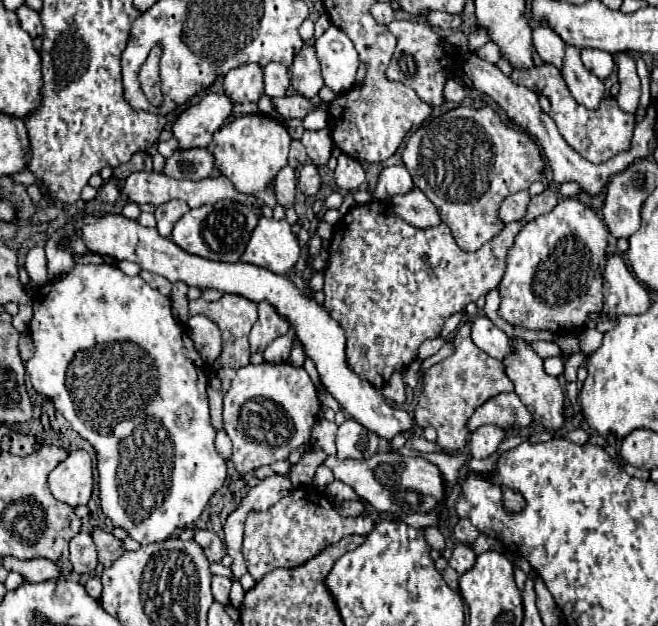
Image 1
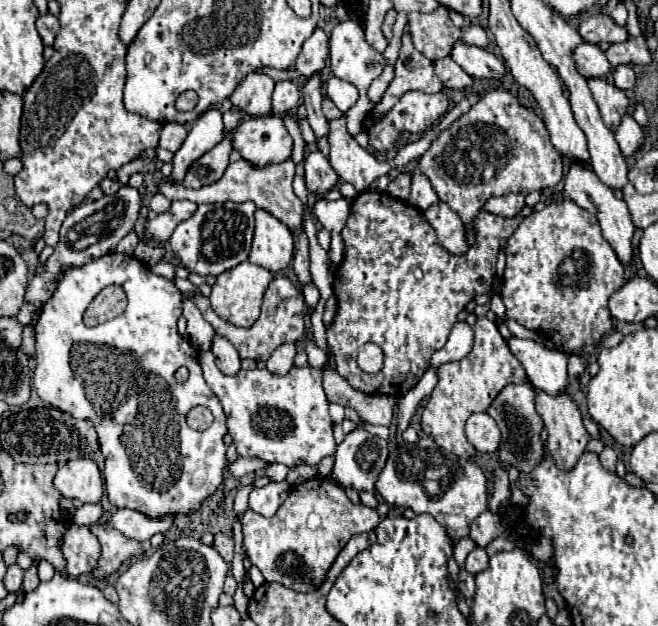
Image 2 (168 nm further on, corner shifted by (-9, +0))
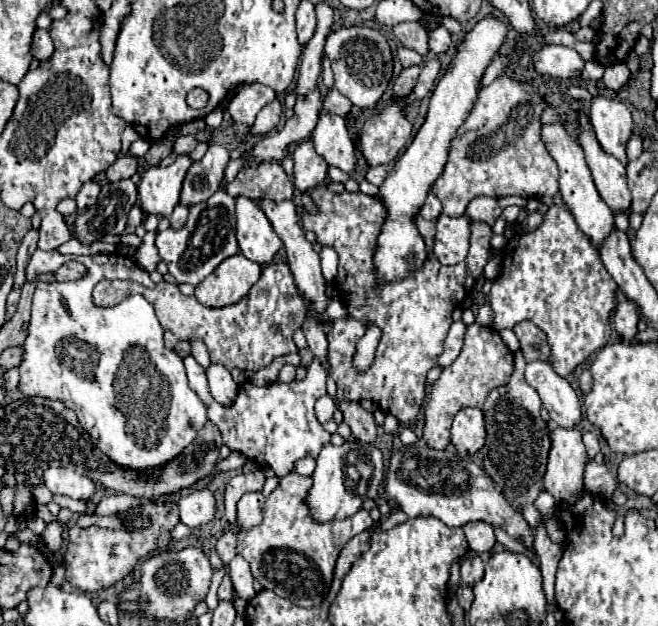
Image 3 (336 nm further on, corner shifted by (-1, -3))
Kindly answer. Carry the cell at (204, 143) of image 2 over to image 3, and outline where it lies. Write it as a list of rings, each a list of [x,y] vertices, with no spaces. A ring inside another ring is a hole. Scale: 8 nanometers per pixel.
[[[179,155],[177,161],[169,167],[151,167],[139,181],[139,199],[141,209],[147,215],[169,217],[173,207],[179,203],[179,193],[183,177],[191,161],[187,155]]]

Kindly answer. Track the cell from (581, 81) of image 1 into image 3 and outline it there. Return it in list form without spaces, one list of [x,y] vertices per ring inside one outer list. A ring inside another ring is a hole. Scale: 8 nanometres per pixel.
[[[595,95],[589,119],[601,149],[627,165],[625,145],[633,135],[633,119],[627,105],[605,95]]]

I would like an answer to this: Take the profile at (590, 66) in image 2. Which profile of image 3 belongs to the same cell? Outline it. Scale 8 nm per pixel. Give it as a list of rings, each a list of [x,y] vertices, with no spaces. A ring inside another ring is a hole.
[[[541,45],[533,53],[533,65],[541,75],[573,79],[585,61],[577,51],[563,45]]]

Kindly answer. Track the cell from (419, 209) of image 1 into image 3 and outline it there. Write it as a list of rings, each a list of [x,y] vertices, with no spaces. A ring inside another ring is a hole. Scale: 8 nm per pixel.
[[[441,215],[437,219],[437,235],[435,235],[435,255],[443,265],[457,265],[465,261],[469,251],[469,235],[471,235],[469,217],[447,217]]]

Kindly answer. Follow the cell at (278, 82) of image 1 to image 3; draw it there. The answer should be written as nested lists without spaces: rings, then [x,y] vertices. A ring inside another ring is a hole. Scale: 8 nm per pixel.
[[[277,99],[271,101],[269,105],[265,105],[265,107],[259,111],[255,123],[253,123],[251,129],[249,129],[251,135],[267,135],[267,133],[271,133],[271,131],[279,125],[281,113],[283,113],[283,107],[281,107],[281,103],[279,103]]]

